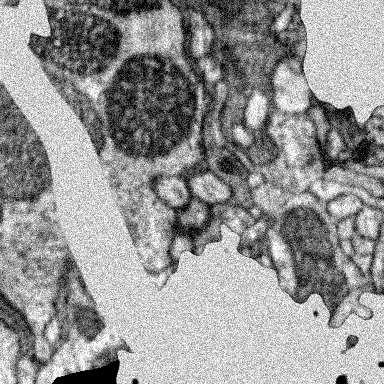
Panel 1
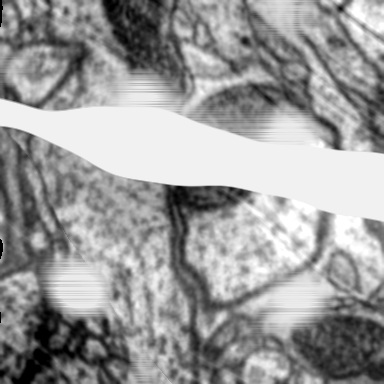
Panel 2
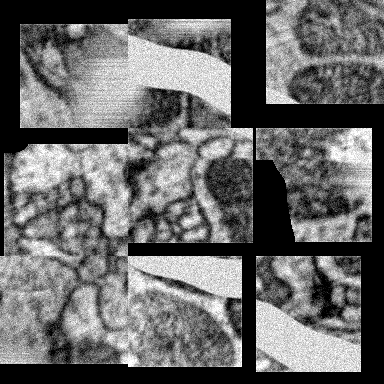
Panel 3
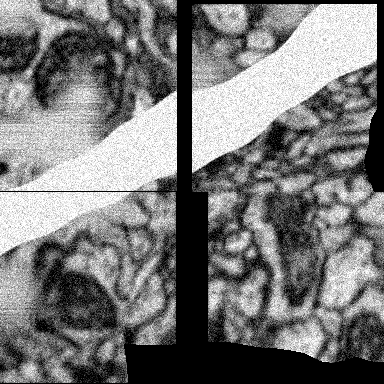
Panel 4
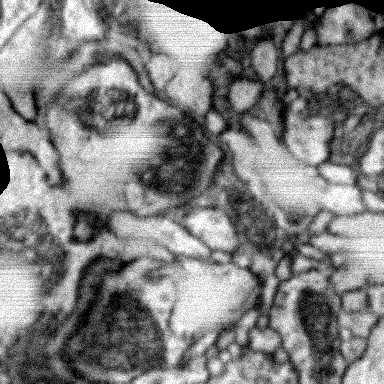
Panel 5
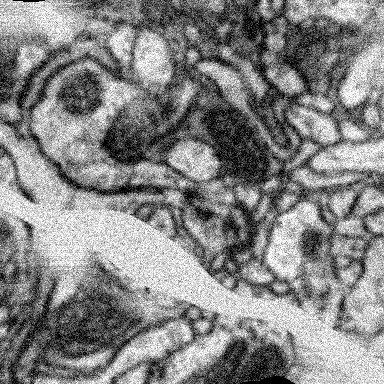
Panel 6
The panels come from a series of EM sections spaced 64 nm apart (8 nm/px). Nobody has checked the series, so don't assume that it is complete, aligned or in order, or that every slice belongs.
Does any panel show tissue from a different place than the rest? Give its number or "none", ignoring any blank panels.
2

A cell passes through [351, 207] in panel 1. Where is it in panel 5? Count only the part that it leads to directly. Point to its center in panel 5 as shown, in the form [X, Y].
[353, 276]

